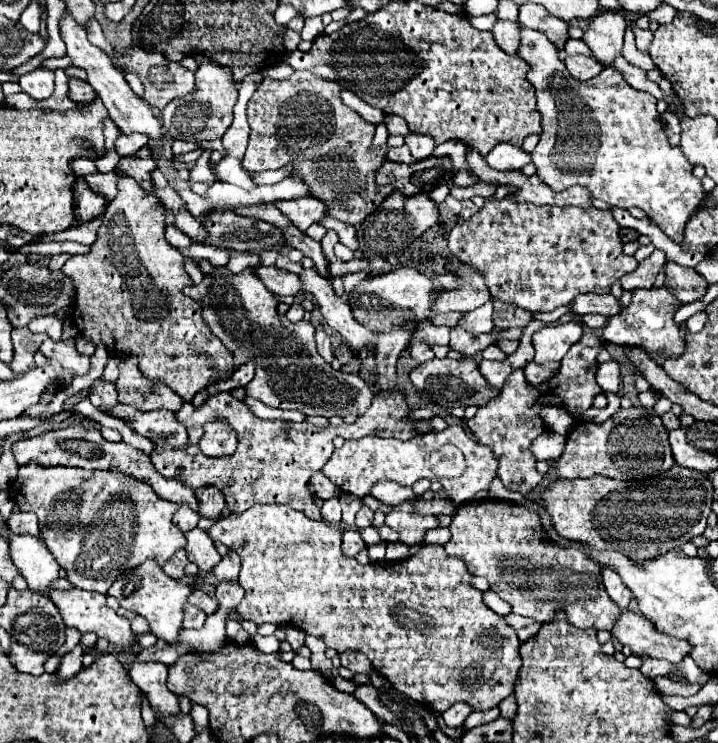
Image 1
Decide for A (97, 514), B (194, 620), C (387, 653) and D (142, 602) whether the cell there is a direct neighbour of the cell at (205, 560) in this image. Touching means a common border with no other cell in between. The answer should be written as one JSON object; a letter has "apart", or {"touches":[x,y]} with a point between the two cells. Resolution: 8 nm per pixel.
{"A":{"touches":[186,540]},"B":"apart","C":{"touches":[210,537]},"D":"apart"}

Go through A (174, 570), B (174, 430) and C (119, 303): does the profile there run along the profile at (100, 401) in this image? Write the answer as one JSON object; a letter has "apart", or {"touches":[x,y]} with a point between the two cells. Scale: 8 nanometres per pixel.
{"A":"apart","B":{"touches":[111,406]},"C":{"touches":[107,380]}}

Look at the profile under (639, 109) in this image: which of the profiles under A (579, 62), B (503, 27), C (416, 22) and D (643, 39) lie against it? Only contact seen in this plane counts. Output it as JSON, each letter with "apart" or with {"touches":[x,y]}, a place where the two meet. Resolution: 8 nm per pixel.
{"A":{"touches":[577,78]},"B":{"touches":[521,40]},"C":{"touches":[534,90]},"D":"apart"}

